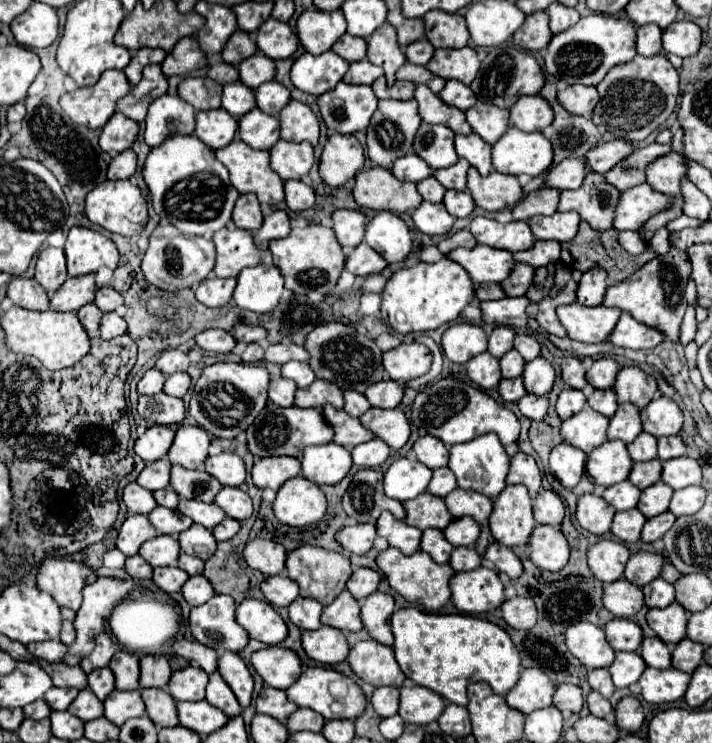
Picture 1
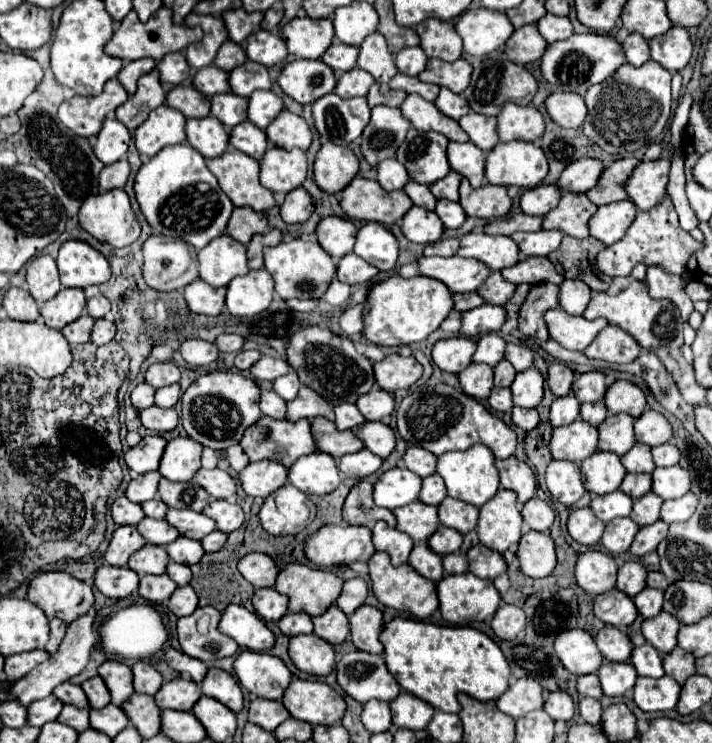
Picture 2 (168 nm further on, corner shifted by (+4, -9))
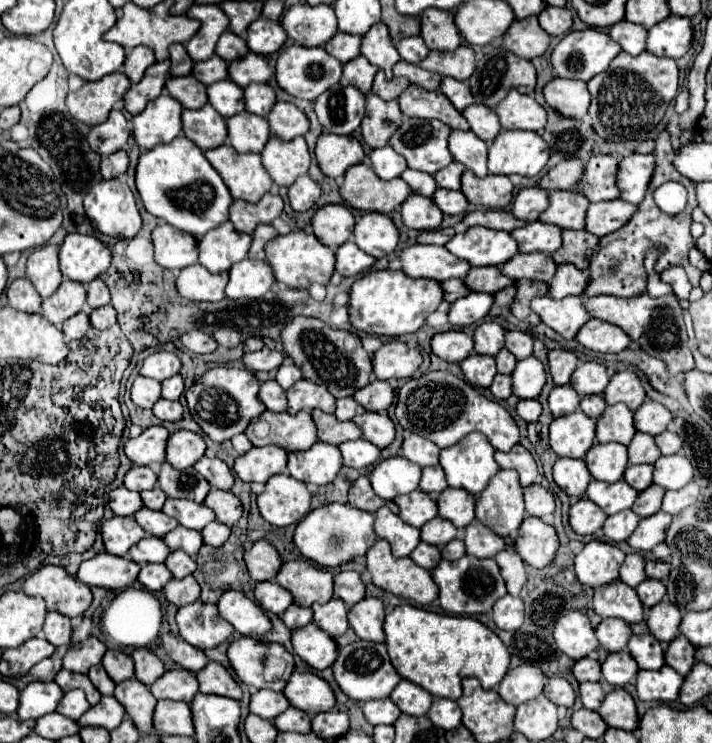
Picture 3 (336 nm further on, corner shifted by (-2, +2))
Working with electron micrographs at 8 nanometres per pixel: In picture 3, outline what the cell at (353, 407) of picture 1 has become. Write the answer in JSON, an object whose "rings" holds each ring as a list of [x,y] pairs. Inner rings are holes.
{"rings":[[[340,398],[336,400],[336,418],[338,420],[352,420],[356,414],[362,414],[364,408],[354,398]]]}

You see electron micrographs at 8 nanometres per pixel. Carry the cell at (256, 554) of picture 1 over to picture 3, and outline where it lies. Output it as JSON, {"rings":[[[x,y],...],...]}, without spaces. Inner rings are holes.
{"rings":[[[258,540],[258,542],[250,544],[244,552],[244,562],[246,562],[248,574],[254,582],[274,580],[282,566],[280,554],[266,540]]]}

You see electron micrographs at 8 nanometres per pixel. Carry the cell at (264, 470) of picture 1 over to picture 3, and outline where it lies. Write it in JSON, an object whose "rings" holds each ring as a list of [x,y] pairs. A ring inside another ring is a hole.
{"rings":[[[278,446],[252,448],[234,460],[234,472],[244,482],[266,482],[274,474],[286,472],[286,450]]]}

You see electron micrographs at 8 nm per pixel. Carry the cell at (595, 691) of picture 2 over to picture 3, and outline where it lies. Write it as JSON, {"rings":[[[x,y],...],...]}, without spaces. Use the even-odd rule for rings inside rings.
{"rings":[[[580,658],[578,662],[574,662],[572,666],[572,674],[578,678],[592,678],[592,682],[598,682],[600,680],[600,664],[596,658]]]}

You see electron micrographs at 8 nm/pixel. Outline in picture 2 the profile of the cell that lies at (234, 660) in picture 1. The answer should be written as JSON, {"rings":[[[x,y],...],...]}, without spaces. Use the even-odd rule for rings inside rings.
{"rings":[[[208,669],[208,675],[202,683],[202,693],[218,699],[234,713],[238,713],[242,709],[242,703],[244,703],[242,689],[240,689],[238,681],[224,669]]]}

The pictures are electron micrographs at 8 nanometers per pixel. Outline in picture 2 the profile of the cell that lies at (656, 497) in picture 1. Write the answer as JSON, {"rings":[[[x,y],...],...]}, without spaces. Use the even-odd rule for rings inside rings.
{"rings":[[[650,491],[644,497],[640,497],[640,499],[634,501],[634,509],[630,513],[630,519],[636,525],[640,525],[640,527],[652,525],[652,523],[656,523],[660,519],[660,507],[662,507],[662,503],[664,503],[664,499],[660,499],[654,491]]]}

